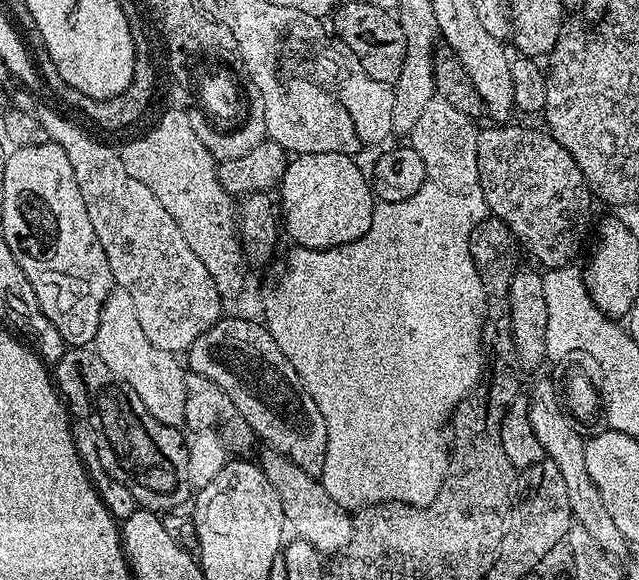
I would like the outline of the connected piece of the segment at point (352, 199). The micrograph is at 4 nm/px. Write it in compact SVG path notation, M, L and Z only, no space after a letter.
M344 152L302 153L287 162L278 184L278 201L284 204L282 221L292 241L297 246L324 250L360 239L373 224L376 198L355 158Z

